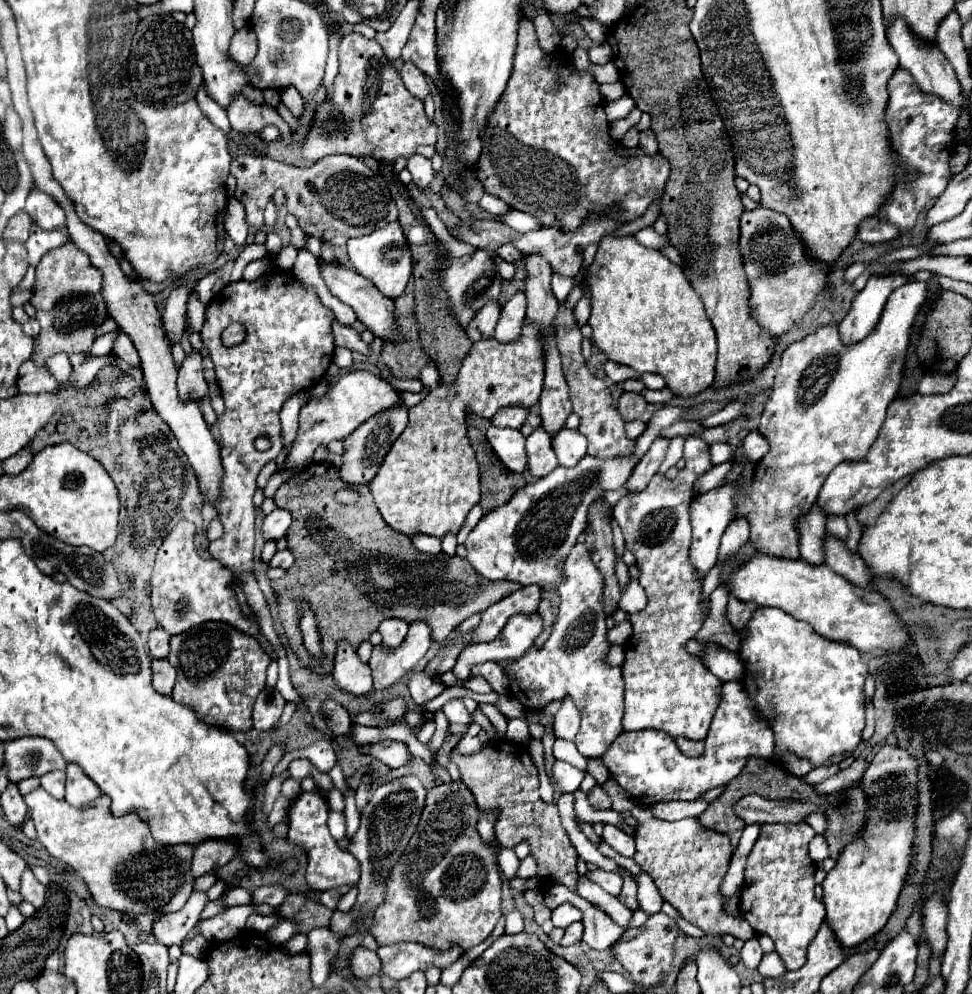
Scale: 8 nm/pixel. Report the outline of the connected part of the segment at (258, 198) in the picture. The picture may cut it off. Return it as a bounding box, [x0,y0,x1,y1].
[230,156,396,246]

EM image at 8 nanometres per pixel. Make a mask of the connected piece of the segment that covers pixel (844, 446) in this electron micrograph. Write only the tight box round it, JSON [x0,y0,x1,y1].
[734,282,926,560]

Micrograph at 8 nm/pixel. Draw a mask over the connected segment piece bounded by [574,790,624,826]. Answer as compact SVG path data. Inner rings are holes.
M576 790L574 796L576 796L574 806L576 806L578 818L582 822L586 822L590 826L592 824L618 824L618 822L624 822L624 818L620 818L620 814L614 812L614 810L596 810L580 790Z

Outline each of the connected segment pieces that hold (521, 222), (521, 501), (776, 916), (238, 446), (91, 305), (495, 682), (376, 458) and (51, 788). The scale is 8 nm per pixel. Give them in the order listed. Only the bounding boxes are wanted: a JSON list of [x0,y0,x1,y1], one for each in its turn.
[[498,210,540,232],[468,406,684,590],[740,824,824,970],[200,262,336,620],[18,242,108,394],[471,662,509,694],[338,406,408,486],[40,772,66,798]]

